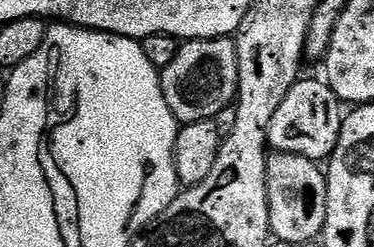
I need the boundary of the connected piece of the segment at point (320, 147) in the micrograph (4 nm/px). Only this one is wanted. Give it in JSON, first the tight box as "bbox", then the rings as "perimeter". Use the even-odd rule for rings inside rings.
{"bbox":[268,77,343,164],"perimeter":[[[303,77],[284,96],[280,109],[276,111],[272,124],[268,124],[268,146],[271,151],[292,156],[304,156],[308,160],[322,164],[334,153],[340,140],[343,103],[332,92],[325,80]]]}

